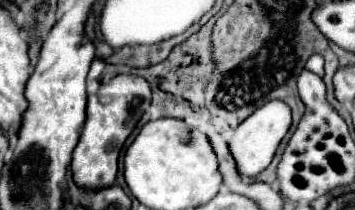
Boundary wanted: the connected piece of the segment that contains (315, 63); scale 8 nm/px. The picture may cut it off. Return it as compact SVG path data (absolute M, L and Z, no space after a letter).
M318 54L310 56L310 58L308 58L308 62L306 62L306 70L310 70L310 72L314 72L316 76L324 78L324 58L322 58L322 56L318 56Z

